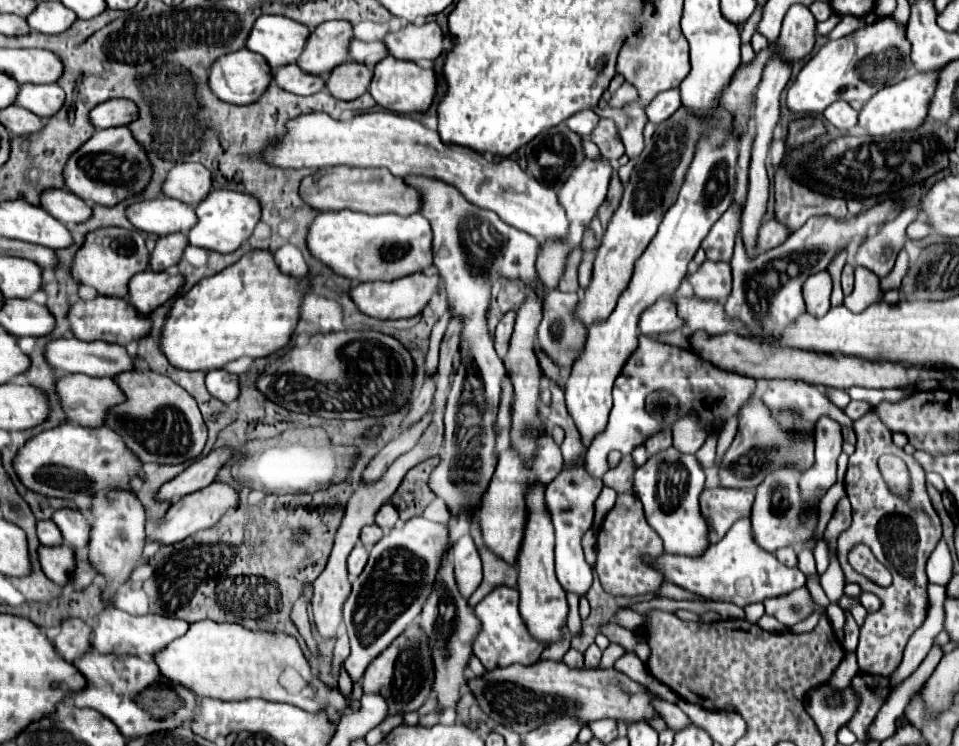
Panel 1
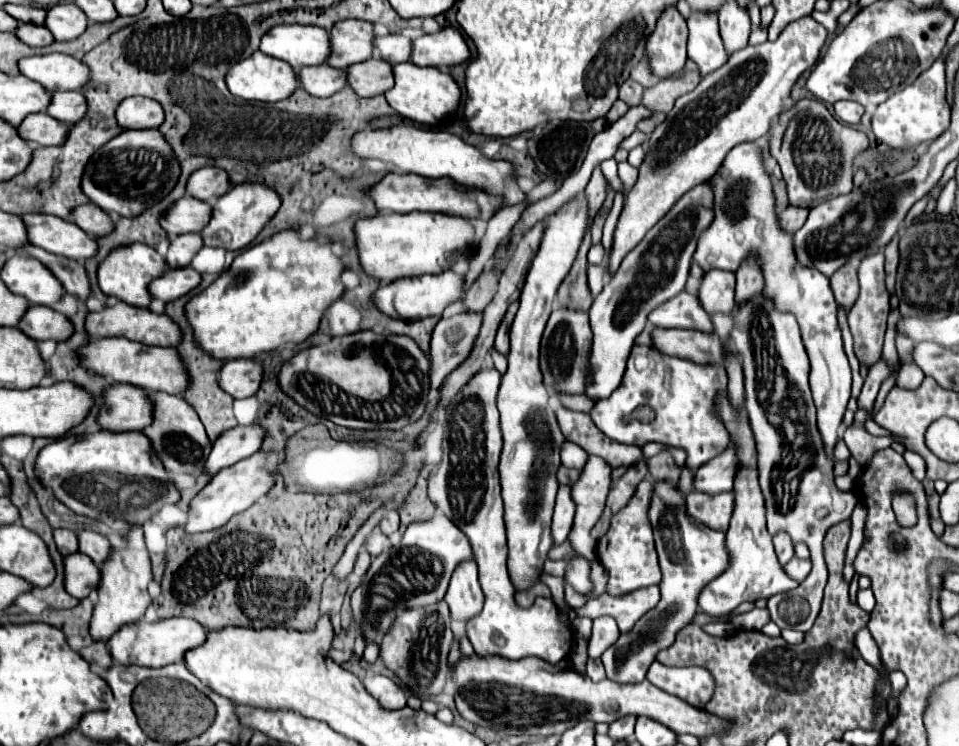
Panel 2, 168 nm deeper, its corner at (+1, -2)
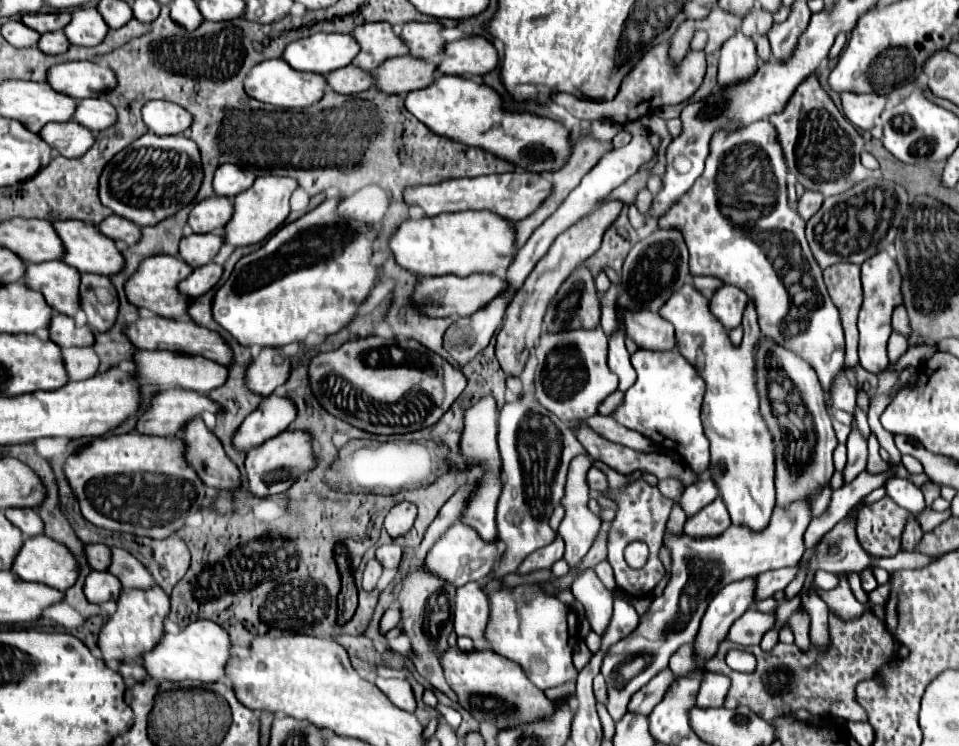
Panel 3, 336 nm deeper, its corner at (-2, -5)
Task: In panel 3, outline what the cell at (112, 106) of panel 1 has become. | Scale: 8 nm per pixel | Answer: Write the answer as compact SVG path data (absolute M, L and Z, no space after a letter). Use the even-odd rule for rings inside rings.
M150 100L142 108L142 118L150 132L158 136L182 134L192 124L192 114L182 106L168 102L168 100Z

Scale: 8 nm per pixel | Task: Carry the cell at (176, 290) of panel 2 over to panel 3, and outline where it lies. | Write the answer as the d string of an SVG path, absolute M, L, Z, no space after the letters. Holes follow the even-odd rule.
M206 264L196 268L186 280L182 280L178 286L182 290L182 294L188 294L192 298L198 298L202 294L206 294L212 286L218 284L218 280L222 278L224 268L220 264Z

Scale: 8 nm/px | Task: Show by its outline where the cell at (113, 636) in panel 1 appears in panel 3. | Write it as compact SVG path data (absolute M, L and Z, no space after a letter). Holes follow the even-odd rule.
M210 620L190 622L180 634L164 634L162 642L144 656L148 674L156 680L200 680L200 682L222 682L226 680L226 662L232 658L228 632Z

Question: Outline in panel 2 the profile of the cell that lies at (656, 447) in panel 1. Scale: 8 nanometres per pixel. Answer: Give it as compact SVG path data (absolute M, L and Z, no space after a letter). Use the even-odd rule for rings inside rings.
M665 449L659 455L647 459L647 467L653 479L679 479L679 467L675 465L671 453Z

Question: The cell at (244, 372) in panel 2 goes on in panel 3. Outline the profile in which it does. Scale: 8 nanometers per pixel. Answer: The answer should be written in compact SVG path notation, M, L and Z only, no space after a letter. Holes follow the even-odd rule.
M262 348L248 368L248 388L260 396L270 396L290 376L292 364L280 348Z

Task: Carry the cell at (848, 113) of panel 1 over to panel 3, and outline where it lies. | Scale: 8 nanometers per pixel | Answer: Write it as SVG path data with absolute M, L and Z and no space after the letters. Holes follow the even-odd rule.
M844 92L842 94L842 110L844 116L858 128L870 130L876 124L876 118L882 114L884 106L888 102L886 94L854 94L854 92Z

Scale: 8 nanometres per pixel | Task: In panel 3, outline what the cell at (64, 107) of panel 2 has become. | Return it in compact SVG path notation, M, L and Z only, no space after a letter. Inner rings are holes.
M104 96L88 98L88 100L78 100L74 120L78 124L90 128L92 132L100 132L100 130L106 130L106 128L116 124L118 112Z

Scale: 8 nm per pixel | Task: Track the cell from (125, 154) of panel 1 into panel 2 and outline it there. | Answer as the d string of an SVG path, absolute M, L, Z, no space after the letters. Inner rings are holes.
M139 129L119 133L93 153L85 167L81 189L89 201L103 211L113 211L121 217L135 217L143 209L161 201L173 189L177 177L179 163L163 135L157 129Z

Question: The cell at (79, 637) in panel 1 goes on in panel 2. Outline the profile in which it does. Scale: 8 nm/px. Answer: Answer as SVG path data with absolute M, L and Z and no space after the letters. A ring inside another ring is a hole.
M93 641L91 645L83 647L79 655L91 665L91 671L97 675L105 671L105 667L111 667L111 655L107 655L107 647L103 641Z

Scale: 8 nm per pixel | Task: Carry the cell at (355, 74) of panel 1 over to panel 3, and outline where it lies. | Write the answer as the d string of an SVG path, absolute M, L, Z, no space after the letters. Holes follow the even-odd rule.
M416 56L390 58L374 74L374 84L388 94L408 94L426 88L436 80L436 64L428 64Z

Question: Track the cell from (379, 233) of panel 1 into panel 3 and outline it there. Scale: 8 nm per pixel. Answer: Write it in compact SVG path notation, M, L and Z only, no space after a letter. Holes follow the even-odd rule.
M490 210L426 216L400 224L390 240L390 250L402 268L418 276L496 274L500 268L506 270L516 256L516 228L510 220Z

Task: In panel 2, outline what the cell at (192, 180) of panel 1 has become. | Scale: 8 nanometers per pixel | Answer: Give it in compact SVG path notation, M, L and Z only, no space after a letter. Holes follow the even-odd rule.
M215 167L197 169L187 179L187 193L205 203L215 201L219 195L225 195L227 189L229 183L227 183L227 173L223 169Z

